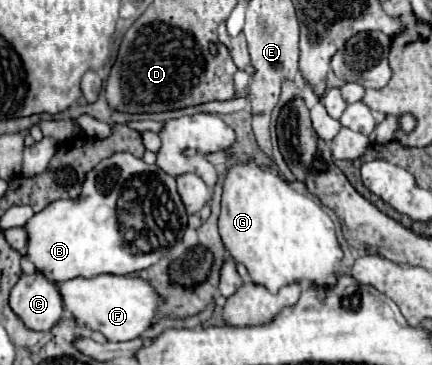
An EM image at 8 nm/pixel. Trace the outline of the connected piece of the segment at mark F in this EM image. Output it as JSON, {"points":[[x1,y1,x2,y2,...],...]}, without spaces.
{"points":[[98,275,92,279,72,279,60,285,64,295,64,307,74,315,78,327,96,329,106,335,108,341,132,341,138,339,158,315,158,307,164,301,150,281,134,275]]}

